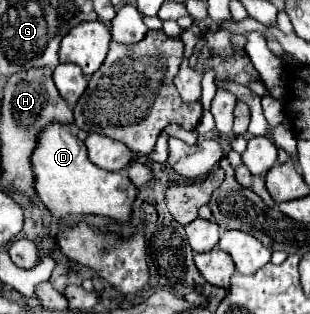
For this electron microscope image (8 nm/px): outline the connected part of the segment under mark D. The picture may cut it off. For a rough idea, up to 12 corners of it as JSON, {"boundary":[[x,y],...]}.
{"boundary":[[49,124],[31,156],[49,212],[129,222],[137,190],[101,170],[75,126]]}

